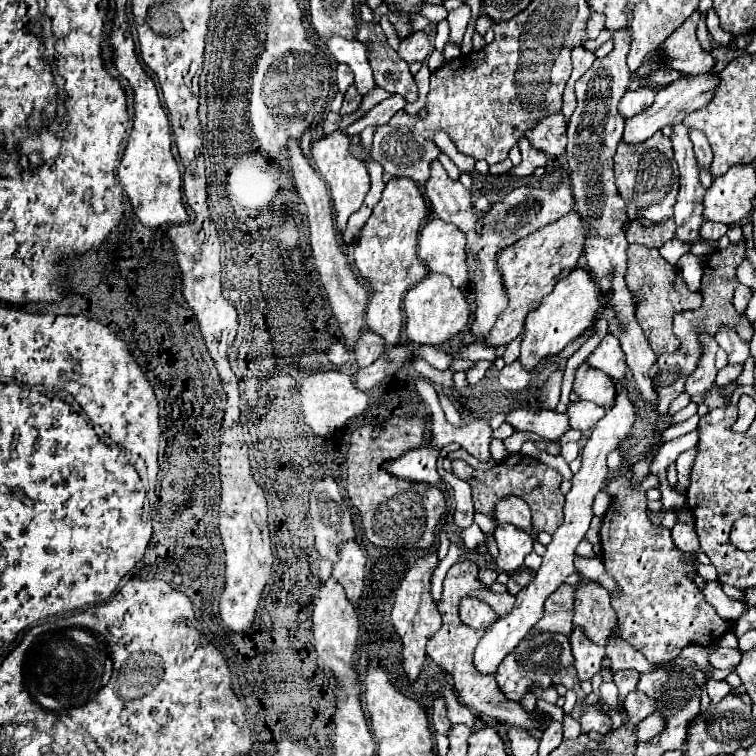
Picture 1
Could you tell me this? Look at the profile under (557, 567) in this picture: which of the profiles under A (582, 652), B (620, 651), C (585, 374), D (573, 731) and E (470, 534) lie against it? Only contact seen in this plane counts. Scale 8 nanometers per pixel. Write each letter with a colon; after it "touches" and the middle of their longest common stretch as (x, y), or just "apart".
A: apart
B: apart
C: touches (614, 399)
D: apart
E: apart

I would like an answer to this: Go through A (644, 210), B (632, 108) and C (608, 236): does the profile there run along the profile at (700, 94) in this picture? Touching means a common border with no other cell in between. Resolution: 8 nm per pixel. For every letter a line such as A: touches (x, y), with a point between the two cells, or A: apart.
A: touches (640, 142)
B: touches (644, 108)
C: touches (623, 129)

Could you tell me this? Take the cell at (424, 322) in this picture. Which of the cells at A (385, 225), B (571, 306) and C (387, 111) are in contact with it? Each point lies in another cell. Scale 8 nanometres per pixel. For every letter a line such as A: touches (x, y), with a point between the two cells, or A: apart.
A: touches (403, 299)
B: apart
C: apart

